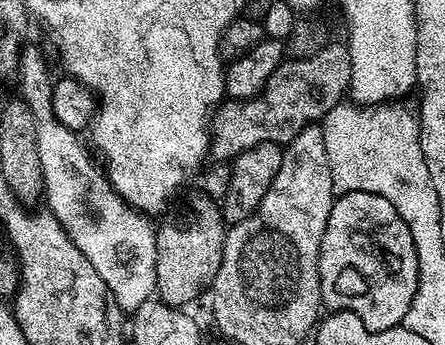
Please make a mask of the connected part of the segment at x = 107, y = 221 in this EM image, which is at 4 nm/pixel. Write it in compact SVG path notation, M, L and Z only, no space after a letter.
M32 44L26 45L21 51L21 68L19 71L19 83L25 93L23 102L33 112L37 122L37 143L39 144L39 156L41 164L45 168L45 184L48 190L47 202L51 205L52 213L56 214L61 222L61 227L71 236L71 240L87 260L91 260L91 268L99 272L99 276L105 281L105 289L114 299L121 302L130 302L133 308L139 307L145 301L152 299L158 293L157 285L157 230L152 226L150 219L142 211L133 209L125 199L117 195L116 190L109 185L108 179L93 167L85 146L80 142L78 131L59 124L50 115L51 96L53 95L54 79L49 78L49 68L45 64L45 58Z

